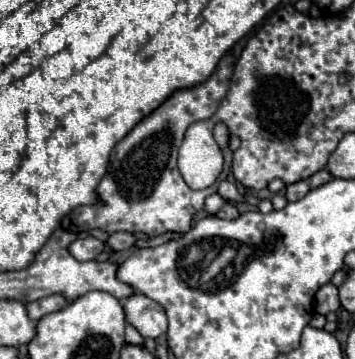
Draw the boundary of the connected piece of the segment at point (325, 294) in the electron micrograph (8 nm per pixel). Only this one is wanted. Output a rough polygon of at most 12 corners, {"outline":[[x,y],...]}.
{"outline":[[333,284],[315,294],[319,314],[339,310],[339,296]]}

